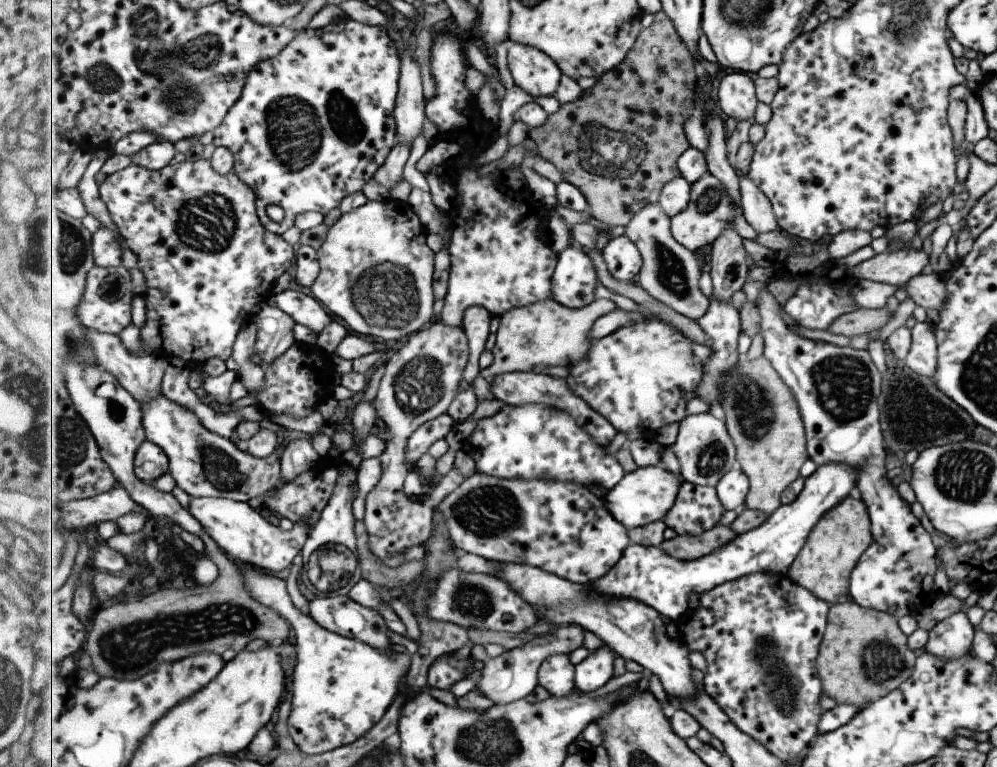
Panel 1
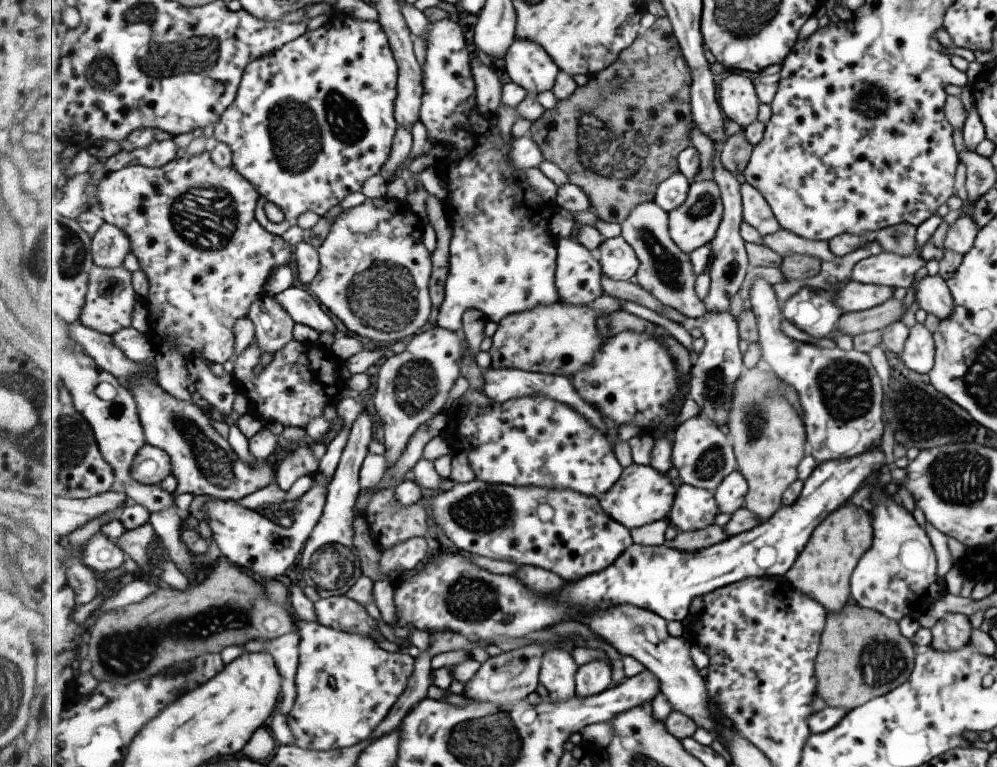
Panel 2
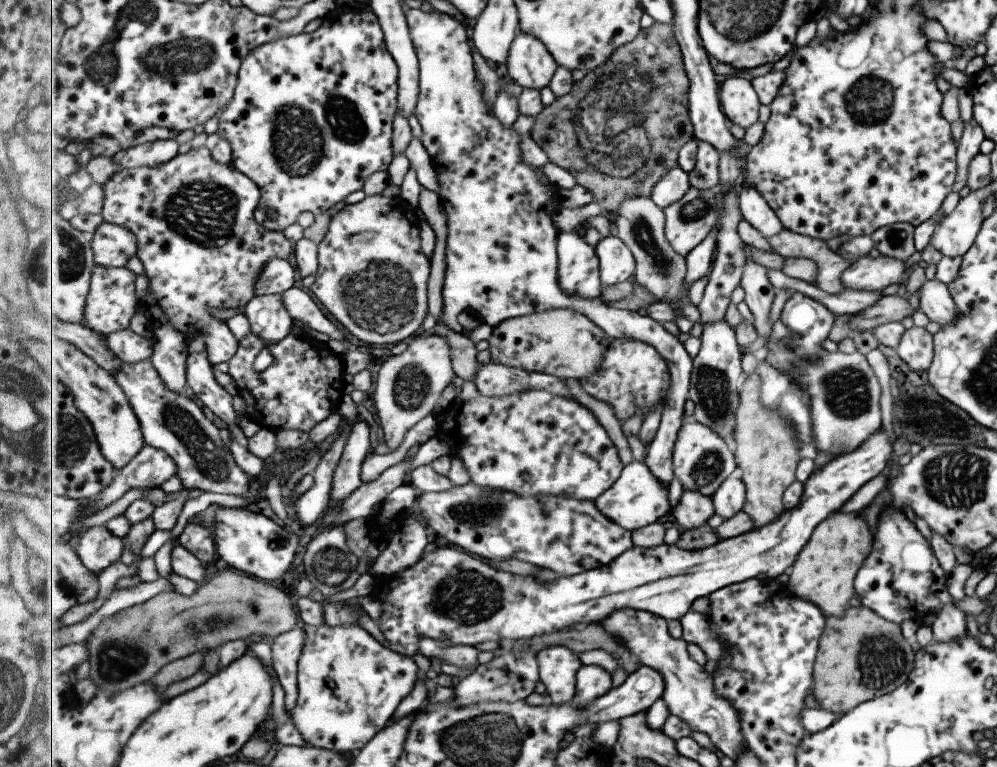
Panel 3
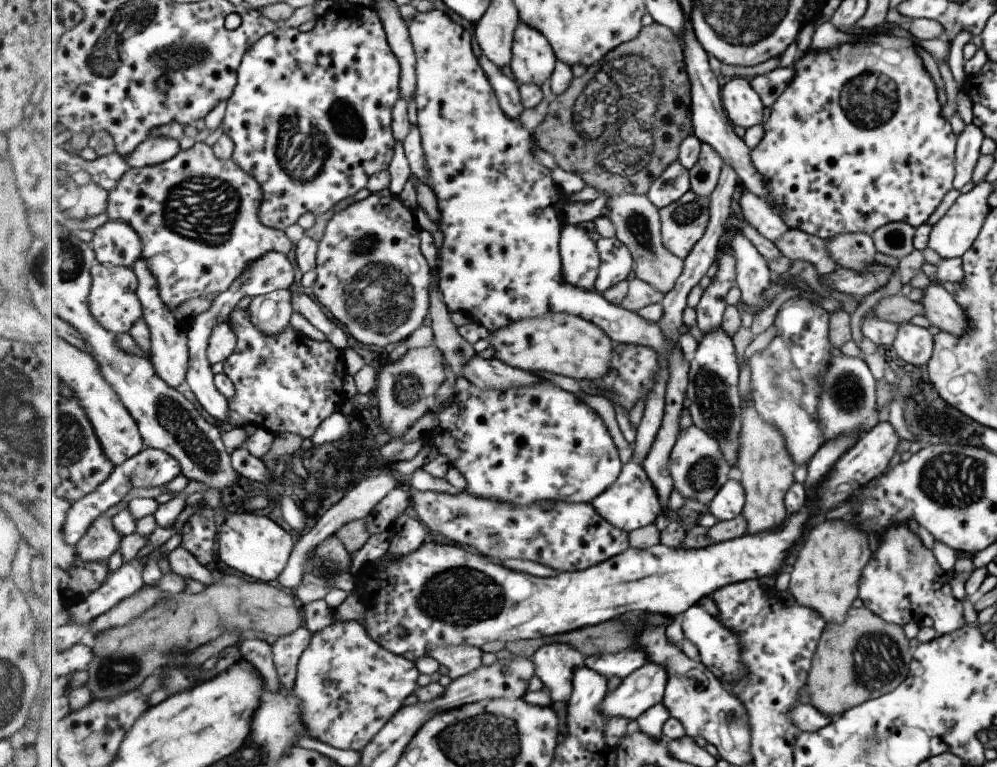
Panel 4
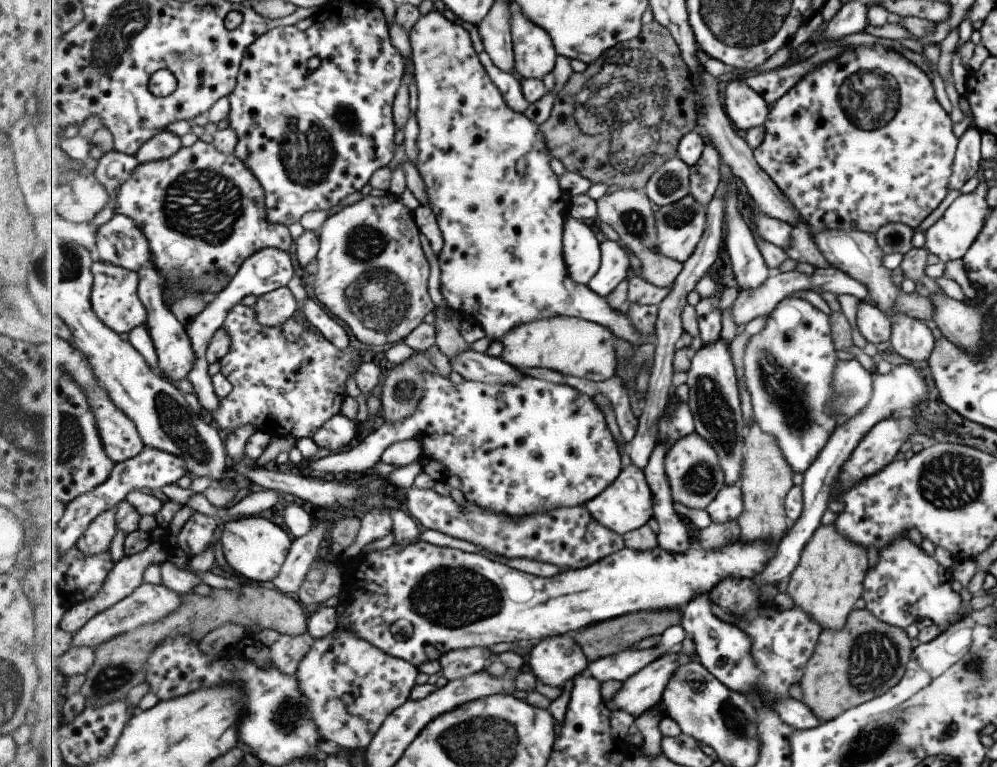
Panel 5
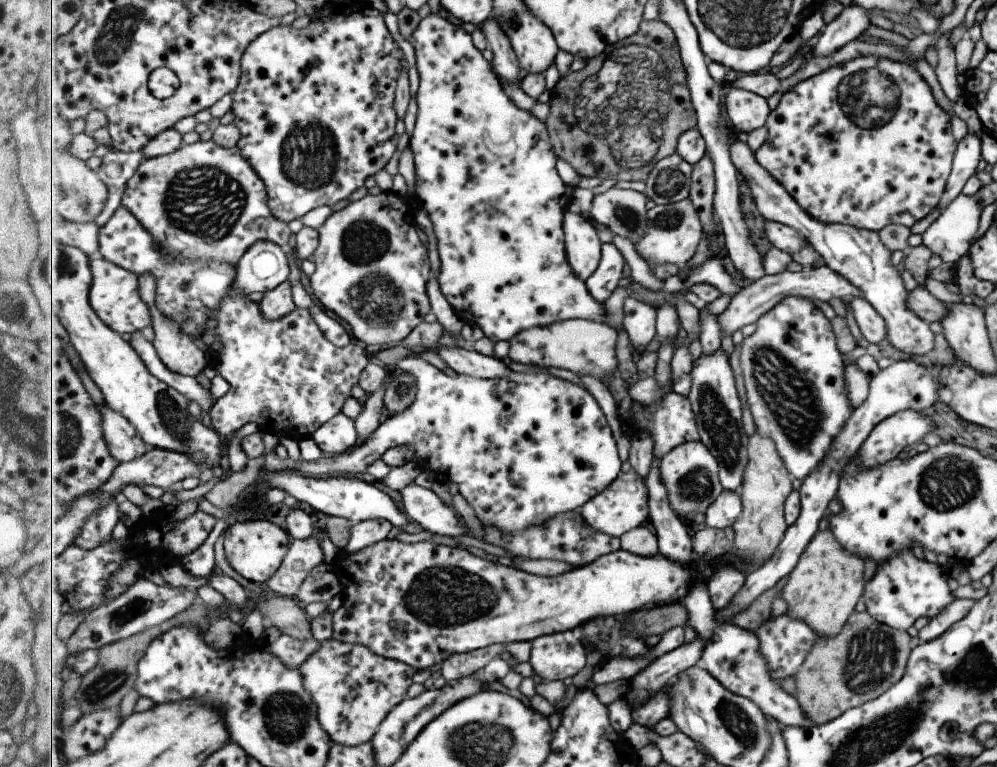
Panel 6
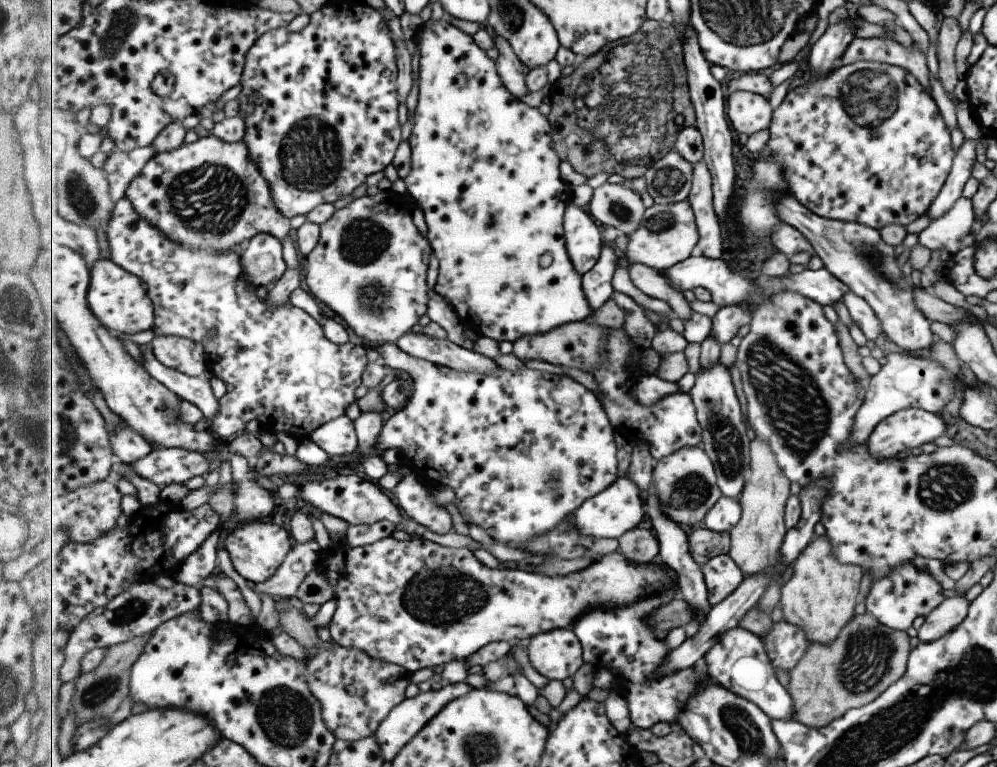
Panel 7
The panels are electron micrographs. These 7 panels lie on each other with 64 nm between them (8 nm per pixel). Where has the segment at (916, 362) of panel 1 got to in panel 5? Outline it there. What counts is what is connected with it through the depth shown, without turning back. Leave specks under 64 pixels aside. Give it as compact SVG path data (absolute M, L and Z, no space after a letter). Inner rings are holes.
M837 229L819 231L814 235L811 233L811 236L831 267L842 270L843 273L862 282L862 285L868 288L867 296L871 299L871 304L877 307L890 320L889 344L891 344L893 350L901 358L905 358L909 362L927 360L934 345L934 338L931 335L930 329L921 321L909 318L901 313L890 314L892 302L900 292L893 285L893 282L889 280L891 272L881 265L881 257L884 254L877 246L874 234L864 233L861 230Z

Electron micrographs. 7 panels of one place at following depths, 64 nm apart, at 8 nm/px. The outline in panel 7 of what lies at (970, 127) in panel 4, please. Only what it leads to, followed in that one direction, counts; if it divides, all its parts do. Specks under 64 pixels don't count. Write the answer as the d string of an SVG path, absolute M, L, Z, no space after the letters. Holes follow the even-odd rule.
M964 140L961 146L954 150L950 171L947 173L940 192L926 211L930 222L945 214L945 211L949 210L955 200L960 197L961 188L970 177L971 166L976 160L975 147L975 140Z

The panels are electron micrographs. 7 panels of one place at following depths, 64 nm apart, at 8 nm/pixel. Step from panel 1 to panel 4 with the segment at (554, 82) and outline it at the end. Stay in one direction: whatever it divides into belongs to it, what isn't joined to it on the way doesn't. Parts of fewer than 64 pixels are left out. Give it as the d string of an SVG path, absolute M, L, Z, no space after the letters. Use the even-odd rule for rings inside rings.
M521 21L518 24L510 64L520 85L543 86L555 72L558 58L550 40L539 29Z

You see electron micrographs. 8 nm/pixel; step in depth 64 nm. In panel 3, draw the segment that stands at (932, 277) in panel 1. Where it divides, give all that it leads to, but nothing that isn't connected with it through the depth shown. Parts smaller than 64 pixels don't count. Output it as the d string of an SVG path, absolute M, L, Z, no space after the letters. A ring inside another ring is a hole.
M926 280L917 290L919 311L931 322L943 326L953 322L956 317L956 306L950 297L948 288L940 280Z

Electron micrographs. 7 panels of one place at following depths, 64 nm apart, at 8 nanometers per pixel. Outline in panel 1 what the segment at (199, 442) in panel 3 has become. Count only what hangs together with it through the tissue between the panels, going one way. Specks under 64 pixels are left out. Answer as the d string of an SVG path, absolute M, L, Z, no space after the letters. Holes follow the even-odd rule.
M163 394L156 401L143 405L143 410L146 438L165 449L175 484L191 497L223 497L249 502L255 496L267 494L268 498L261 506L279 519L292 521L294 525L307 522L312 531L321 520L337 481L346 470L343 454L333 456L327 452L316 462L314 469L303 472L291 482L285 482L282 456L276 451L265 458L251 454L231 439L205 428L200 417Z

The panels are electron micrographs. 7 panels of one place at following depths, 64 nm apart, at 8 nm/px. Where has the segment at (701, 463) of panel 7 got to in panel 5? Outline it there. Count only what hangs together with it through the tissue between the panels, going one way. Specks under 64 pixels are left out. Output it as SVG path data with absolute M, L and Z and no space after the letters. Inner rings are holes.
M696 430L679 439L666 456L668 474L674 502L689 508L705 510L717 498L726 485L726 474L720 463L720 455L704 436Z

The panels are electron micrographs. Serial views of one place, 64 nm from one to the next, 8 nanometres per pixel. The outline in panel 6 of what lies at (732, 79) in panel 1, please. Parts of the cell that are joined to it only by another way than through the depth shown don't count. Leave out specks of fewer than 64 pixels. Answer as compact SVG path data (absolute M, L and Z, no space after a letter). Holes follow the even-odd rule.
M725 87L723 106L735 132L750 133L765 127L772 110L764 96L739 87Z

